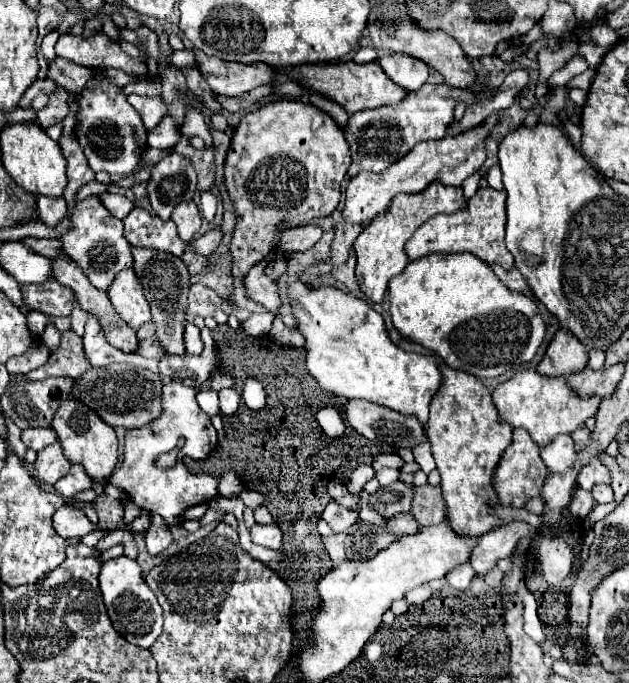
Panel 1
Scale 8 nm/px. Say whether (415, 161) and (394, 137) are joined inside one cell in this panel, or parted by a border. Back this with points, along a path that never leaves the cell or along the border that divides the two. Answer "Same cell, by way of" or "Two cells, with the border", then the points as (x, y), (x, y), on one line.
Two cells, with the border (385, 169), (394, 165), (397, 161), (403, 160), (403, 157), (406, 157), (407, 153), (410, 153), (411, 149), (415, 148), (415, 145), (433, 140)

